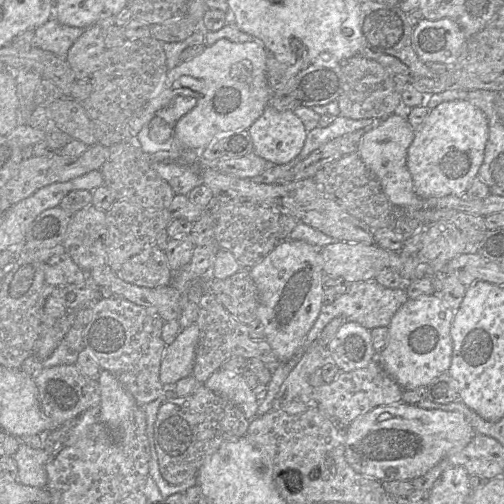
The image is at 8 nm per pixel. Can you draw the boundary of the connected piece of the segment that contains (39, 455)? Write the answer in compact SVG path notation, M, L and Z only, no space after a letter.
M20 442L17 452L13 455L18 466L18 481L31 487L46 487L46 464L50 454L45 448L34 449Z

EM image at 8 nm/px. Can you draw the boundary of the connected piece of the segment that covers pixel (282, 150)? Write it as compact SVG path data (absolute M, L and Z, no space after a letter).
M270 105L248 129L253 152L273 165L287 164L297 157L308 134L292 111L280 112Z

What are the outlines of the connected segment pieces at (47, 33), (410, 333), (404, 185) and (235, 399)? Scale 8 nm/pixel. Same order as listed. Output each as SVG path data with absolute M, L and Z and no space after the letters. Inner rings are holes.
M56 18L35 29L34 46L65 59L73 43L85 29L61 24Z
M436 294L408 299L395 313L388 326L389 341L377 354L377 359L403 390L426 386L439 375L447 373L453 351L450 328L454 314L455 311Z
M392 114L369 129L361 138L358 153L365 165L379 180L384 193L397 208L429 209L424 207L424 199L414 189L412 175L407 166L408 149L415 137L415 131L405 115Z
M222 368L214 371L205 381L205 386L213 392L227 398L236 405L246 419L255 418L259 403L242 374L229 372Z

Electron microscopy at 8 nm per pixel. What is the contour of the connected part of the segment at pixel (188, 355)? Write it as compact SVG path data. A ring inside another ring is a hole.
M193 323L182 328L175 340L166 346L160 366L162 384L175 384L192 373L198 336L198 325Z

